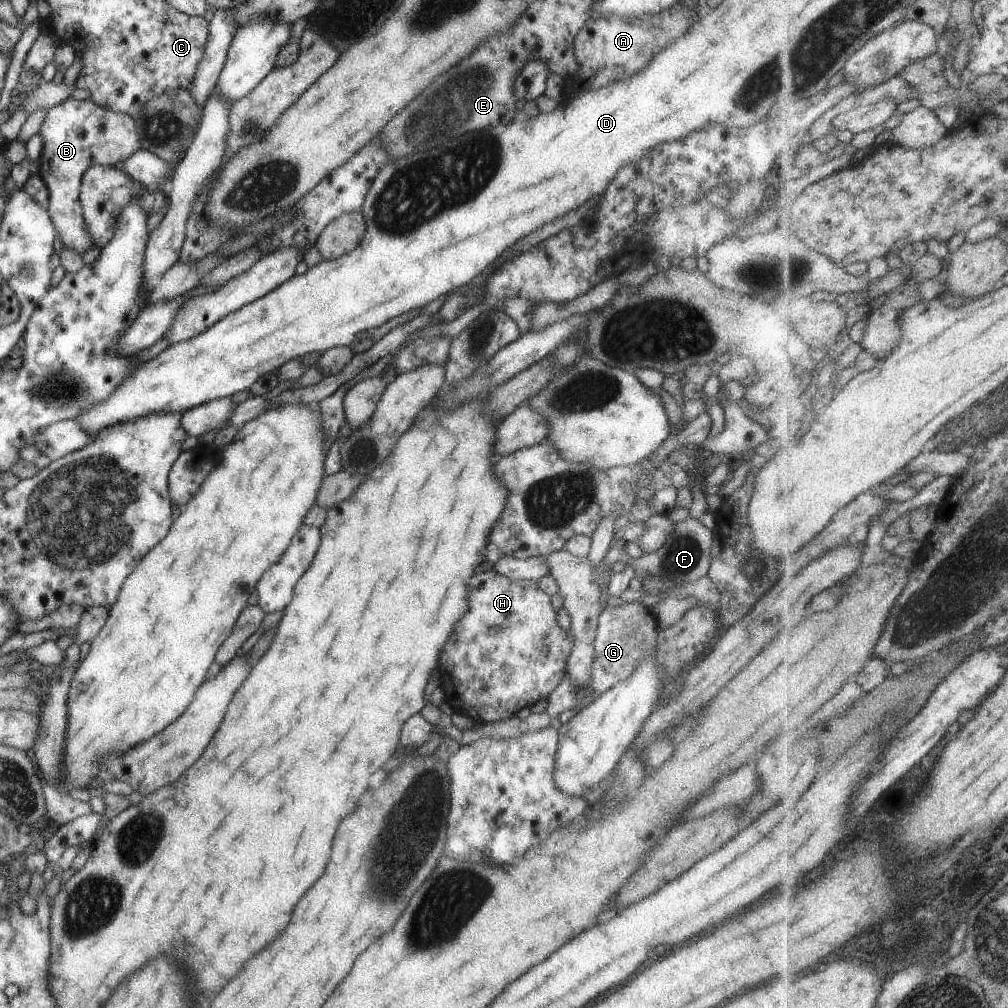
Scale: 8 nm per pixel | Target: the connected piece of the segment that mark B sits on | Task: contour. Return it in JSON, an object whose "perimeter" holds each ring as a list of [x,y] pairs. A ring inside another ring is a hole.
{"perimeter":[[[68,97],[49,109],[38,134],[43,139],[37,176],[47,188],[48,216],[62,248],[71,248],[81,255],[94,248],[83,220],[83,208],[78,195],[83,172],[93,165],[117,166],[121,160],[140,149],[140,140],[133,118],[97,106],[90,99]]]}

